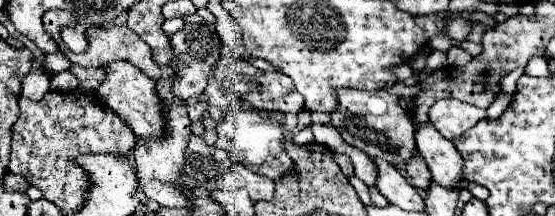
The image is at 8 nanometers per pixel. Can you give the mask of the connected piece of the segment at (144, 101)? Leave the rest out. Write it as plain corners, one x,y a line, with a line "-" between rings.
112,61
106,67
106,79
98,89
98,97
108,105
108,109
118,113
118,117
122,117
138,137
150,139
152,135
160,137
164,133
164,115
162,109
158,109
160,99
156,95
156,81
146,77
128,61

